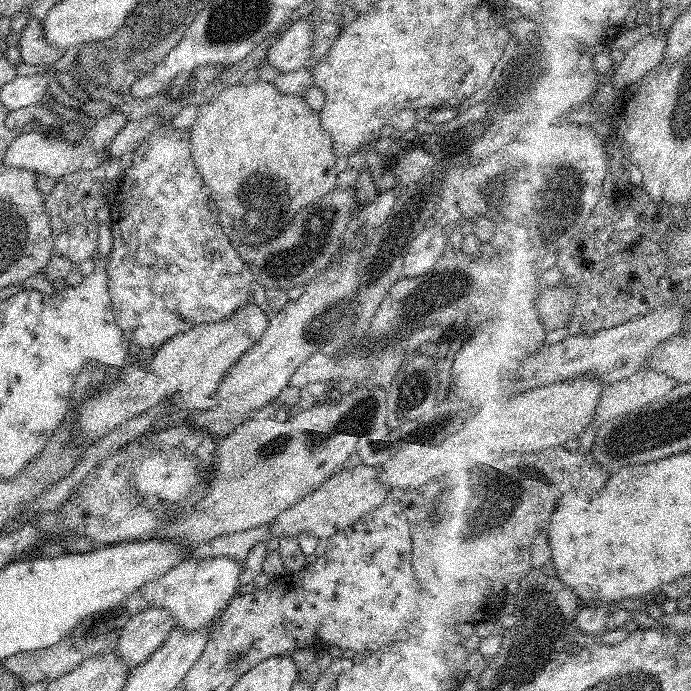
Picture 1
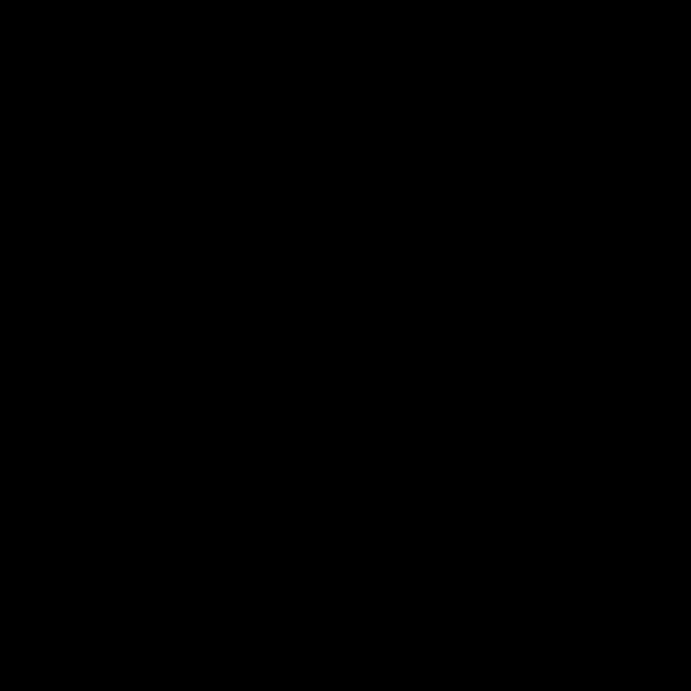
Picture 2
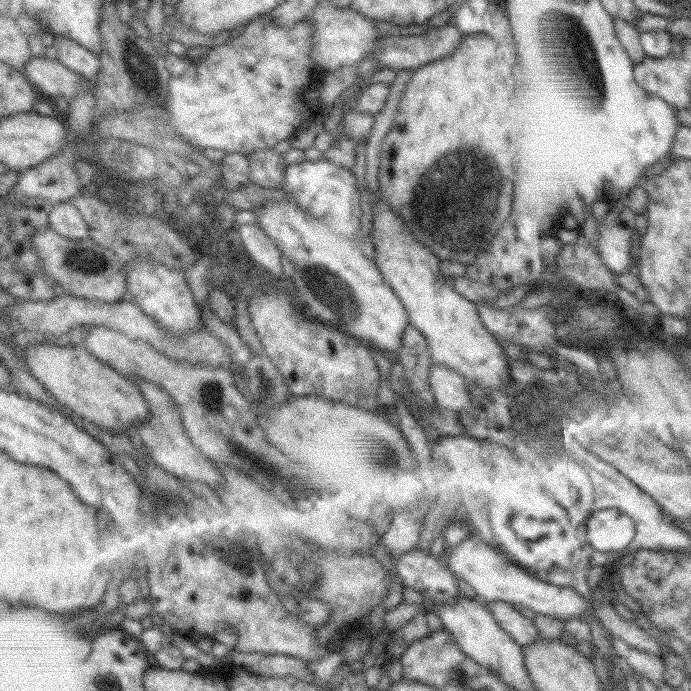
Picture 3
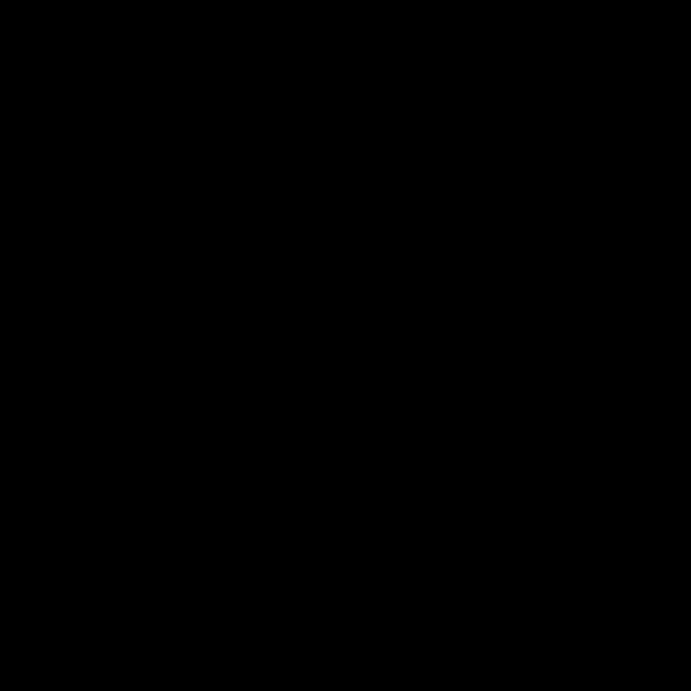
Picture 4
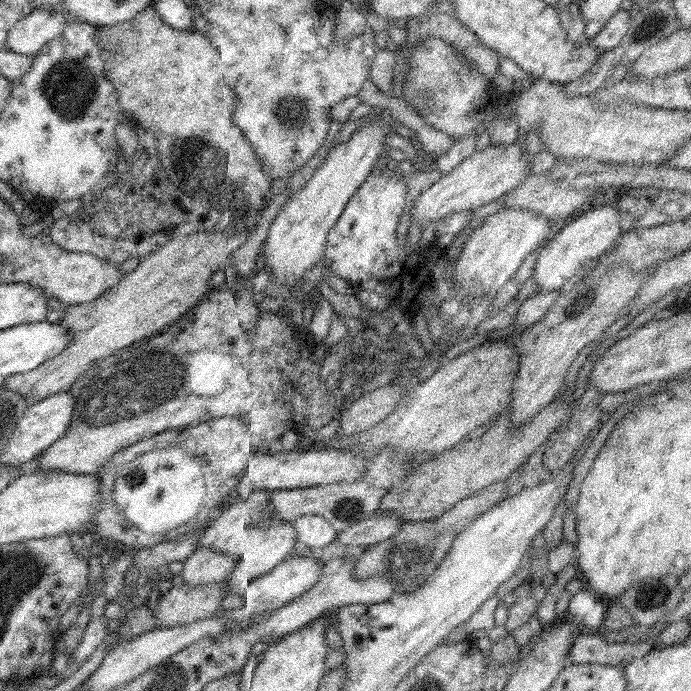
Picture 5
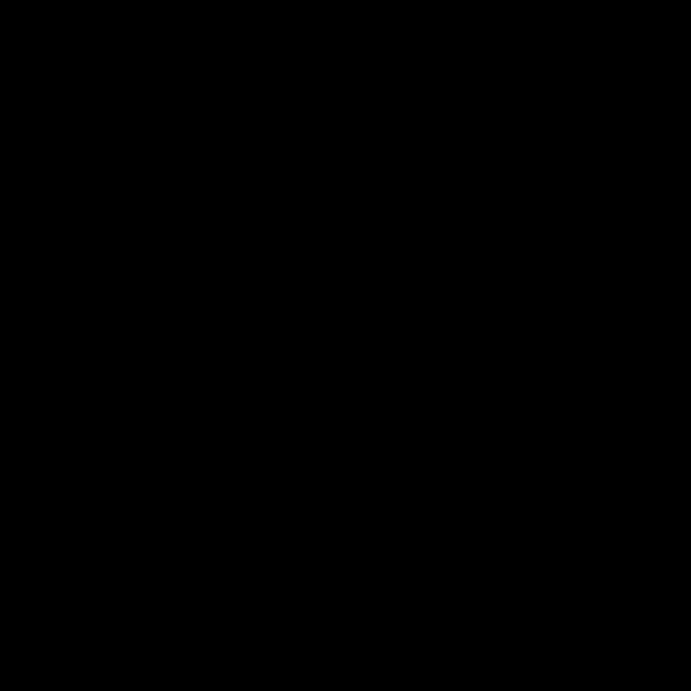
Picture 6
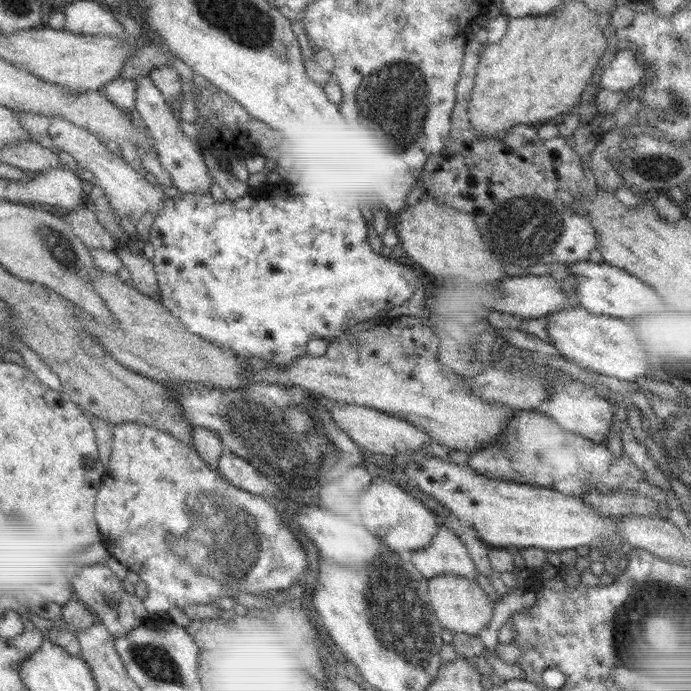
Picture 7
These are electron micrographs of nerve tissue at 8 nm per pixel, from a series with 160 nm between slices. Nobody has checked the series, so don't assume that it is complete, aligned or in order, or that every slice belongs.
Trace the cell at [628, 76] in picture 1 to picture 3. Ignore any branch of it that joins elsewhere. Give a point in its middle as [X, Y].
[12, 45]

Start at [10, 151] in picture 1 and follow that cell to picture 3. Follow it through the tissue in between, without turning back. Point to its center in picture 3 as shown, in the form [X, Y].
[583, 81]

